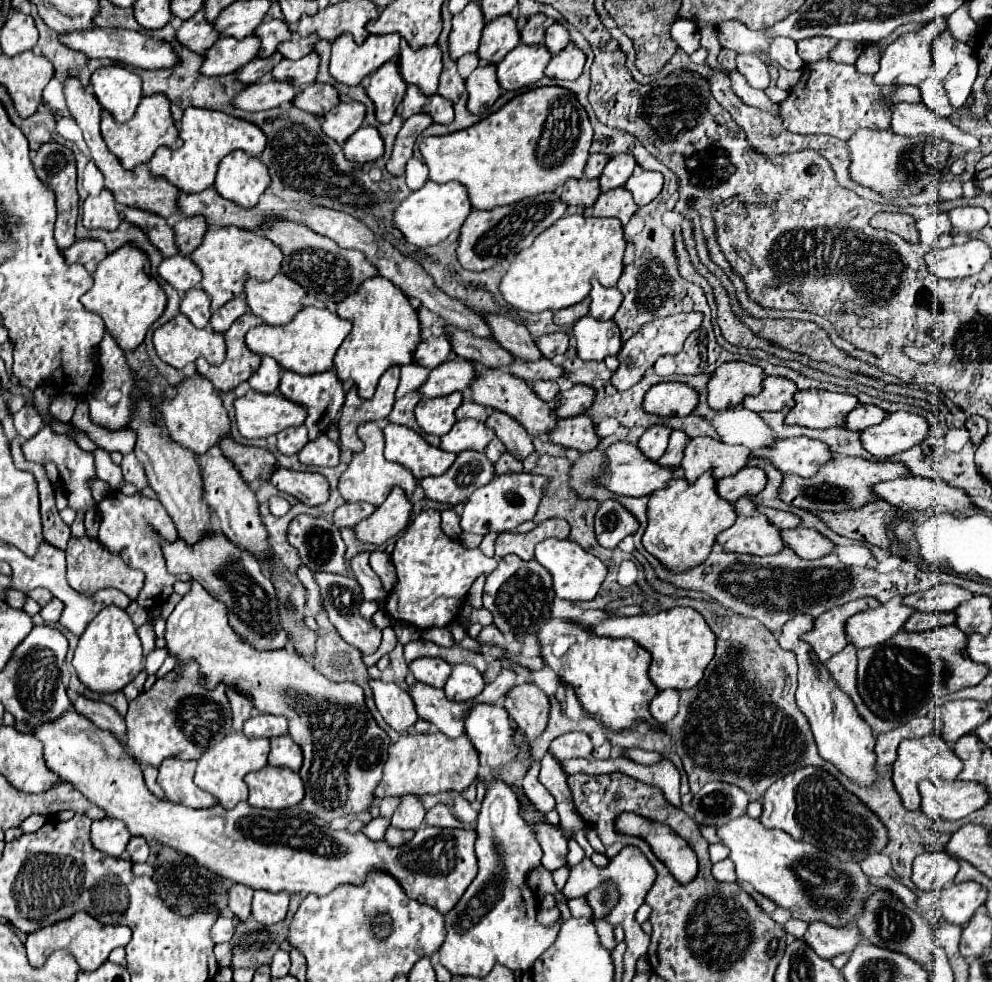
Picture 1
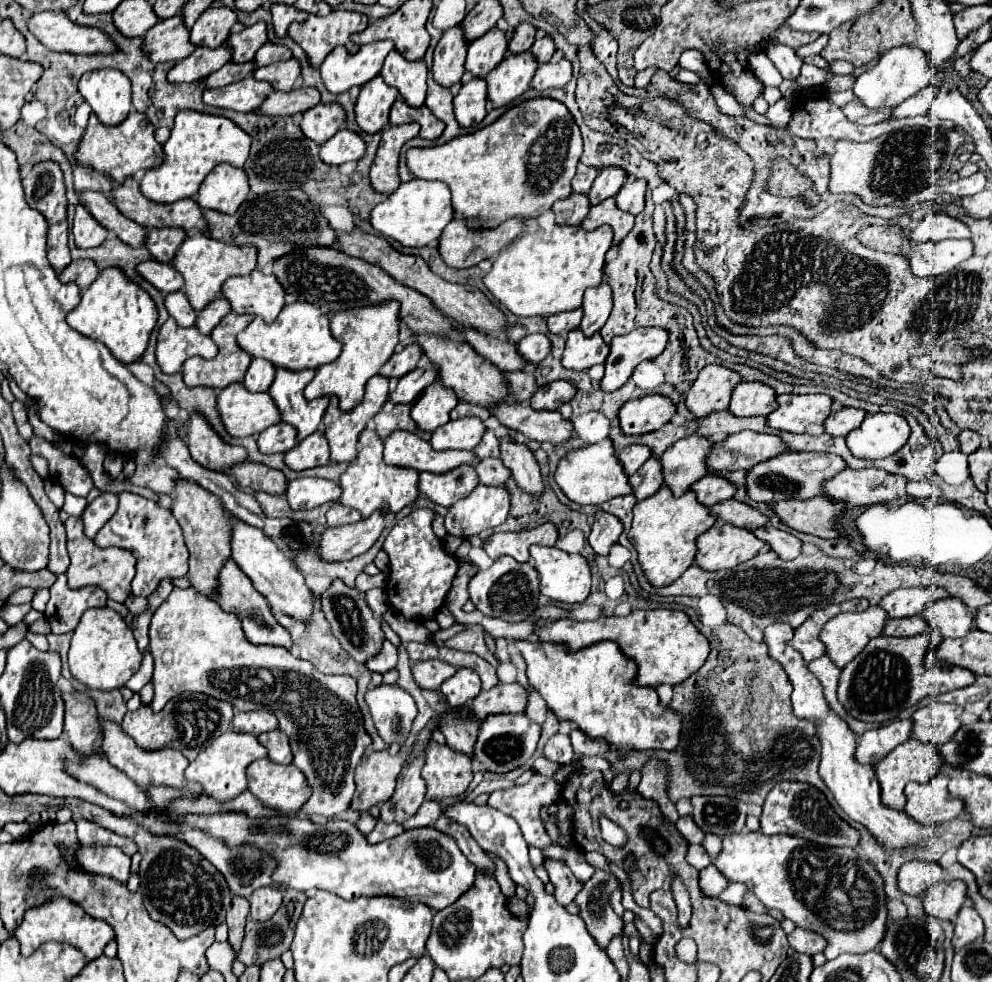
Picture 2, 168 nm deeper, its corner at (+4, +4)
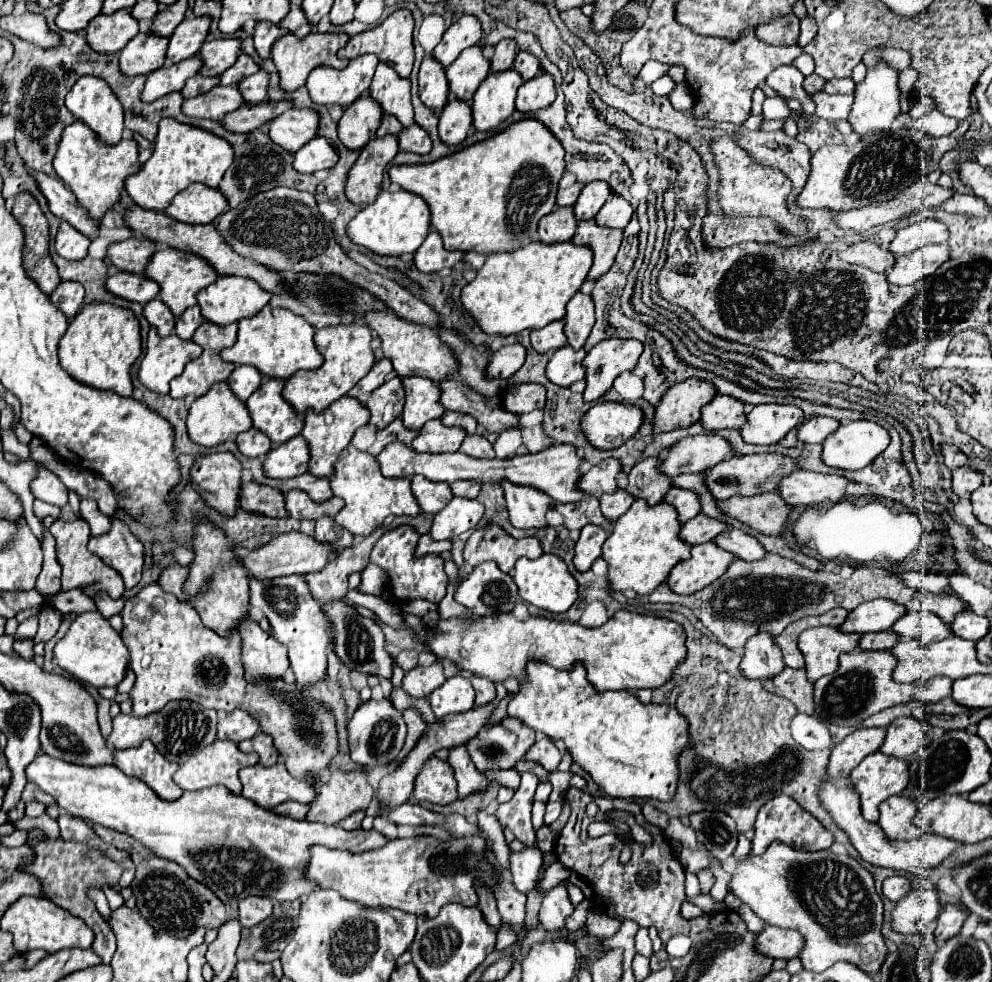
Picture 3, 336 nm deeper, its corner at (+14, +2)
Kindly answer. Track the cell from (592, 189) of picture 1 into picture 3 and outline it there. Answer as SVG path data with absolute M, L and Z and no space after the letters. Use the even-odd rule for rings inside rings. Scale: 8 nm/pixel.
M556 208L548 216L544 216L538 224L538 242L542 244L558 244L568 242L576 232L576 216L570 208Z

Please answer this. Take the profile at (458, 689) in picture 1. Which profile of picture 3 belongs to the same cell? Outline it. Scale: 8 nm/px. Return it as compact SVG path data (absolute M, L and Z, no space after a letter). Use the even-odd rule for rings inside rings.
M454 676L444 682L438 690L430 694L430 706L436 718L444 718L448 714L460 714L474 708L474 688L468 678Z

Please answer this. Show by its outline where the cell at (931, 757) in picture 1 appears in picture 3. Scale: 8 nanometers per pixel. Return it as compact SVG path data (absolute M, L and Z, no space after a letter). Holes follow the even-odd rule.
M874 752L852 770L848 780L860 796L862 816L876 822L880 802L900 794L908 786L908 762Z

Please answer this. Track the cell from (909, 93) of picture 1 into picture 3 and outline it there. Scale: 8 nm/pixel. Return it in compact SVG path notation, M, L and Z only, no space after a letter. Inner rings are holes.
M778 66L776 70L770 72L766 78L766 84L778 92L782 98L798 98L802 102L802 110L806 115L812 115L815 110L815 104L810 95L804 92L804 76L792 68L792 66Z

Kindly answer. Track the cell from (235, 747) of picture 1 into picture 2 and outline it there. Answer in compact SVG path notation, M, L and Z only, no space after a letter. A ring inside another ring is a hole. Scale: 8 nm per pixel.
M228 730L218 736L208 748L204 748L194 762L186 768L186 780L202 784L204 792L218 802L230 802L246 790L246 766L254 760L266 758L266 748L258 742L254 734L242 734Z

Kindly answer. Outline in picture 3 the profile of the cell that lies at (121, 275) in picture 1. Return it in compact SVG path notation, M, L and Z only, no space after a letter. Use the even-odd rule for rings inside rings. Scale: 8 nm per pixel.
M88 304L72 320L60 340L60 366L78 382L98 390L112 390L124 398L132 396L130 366L140 356L140 324L130 310L112 304Z

